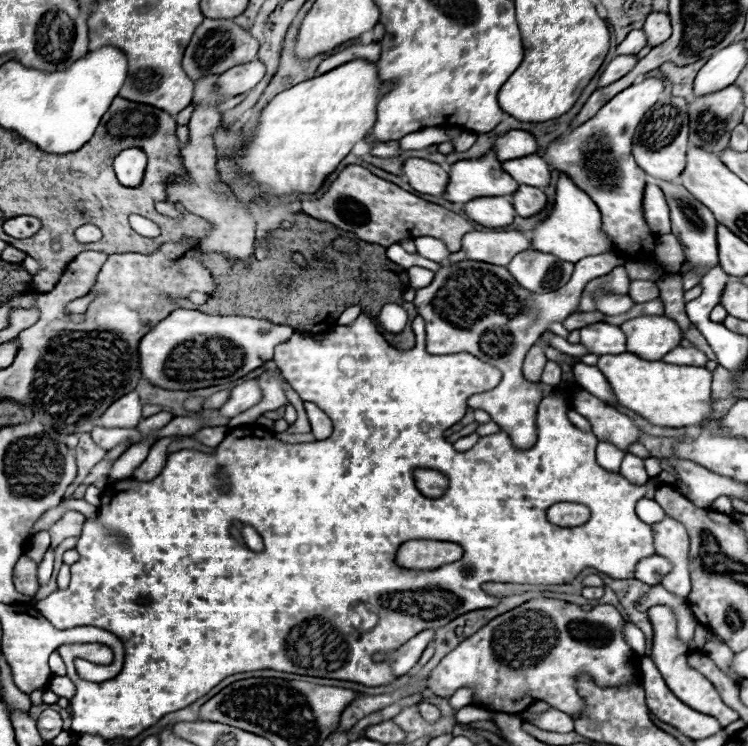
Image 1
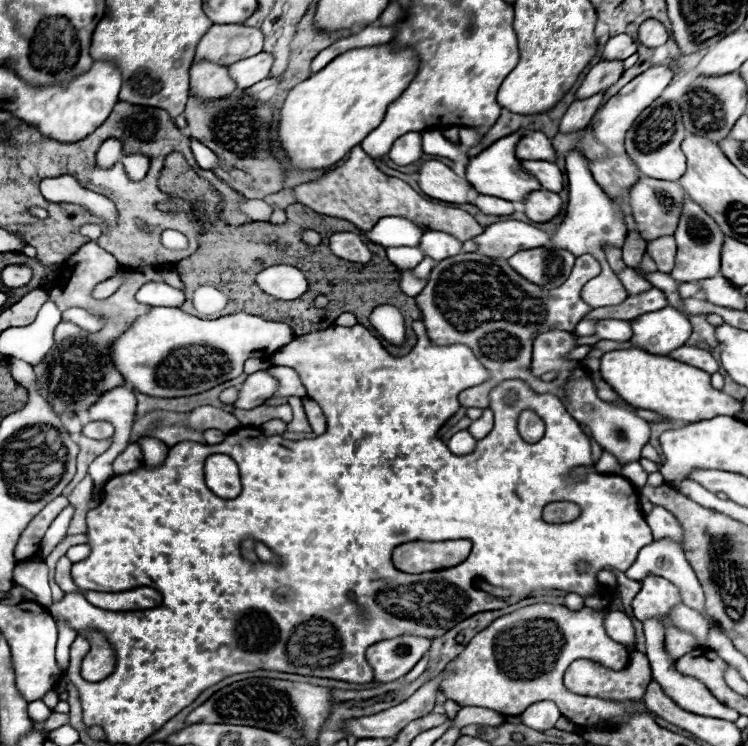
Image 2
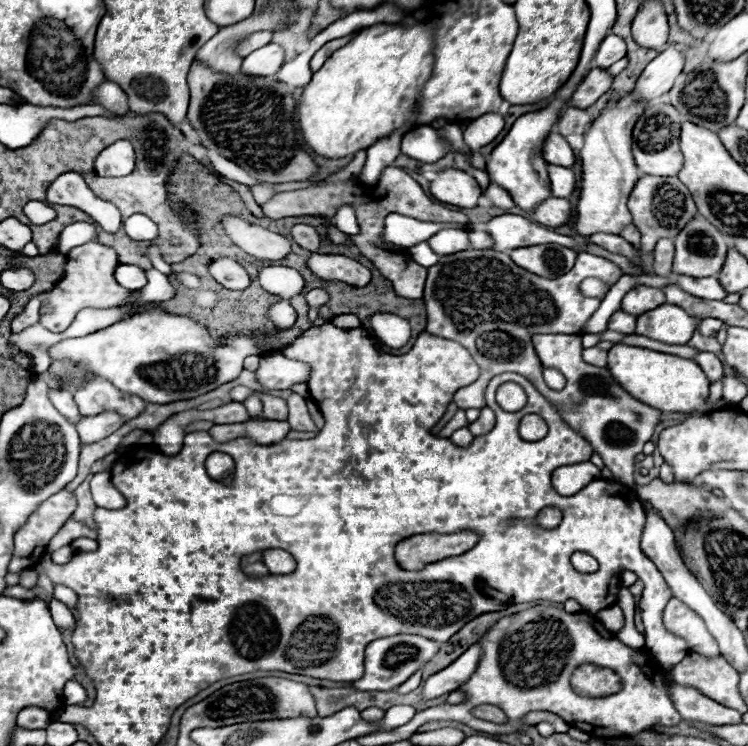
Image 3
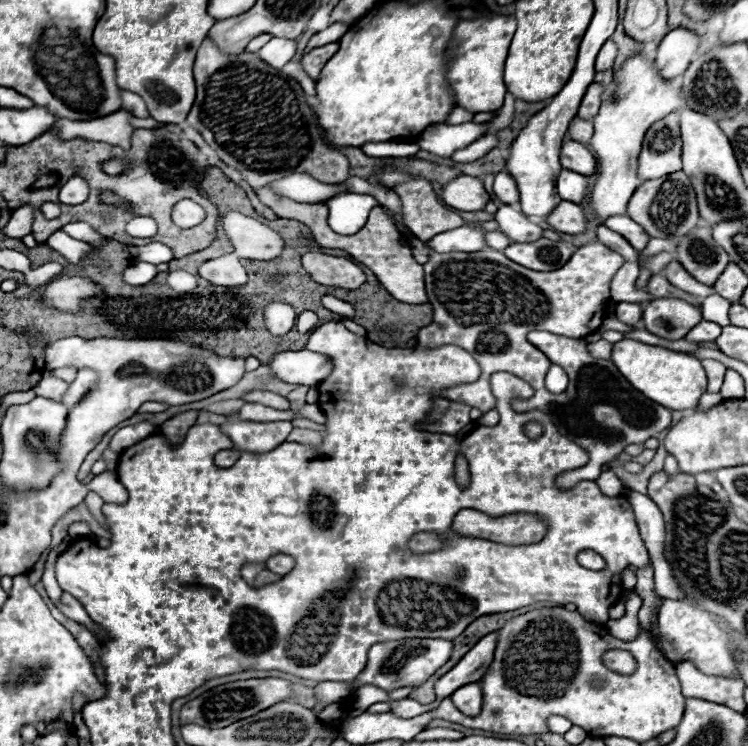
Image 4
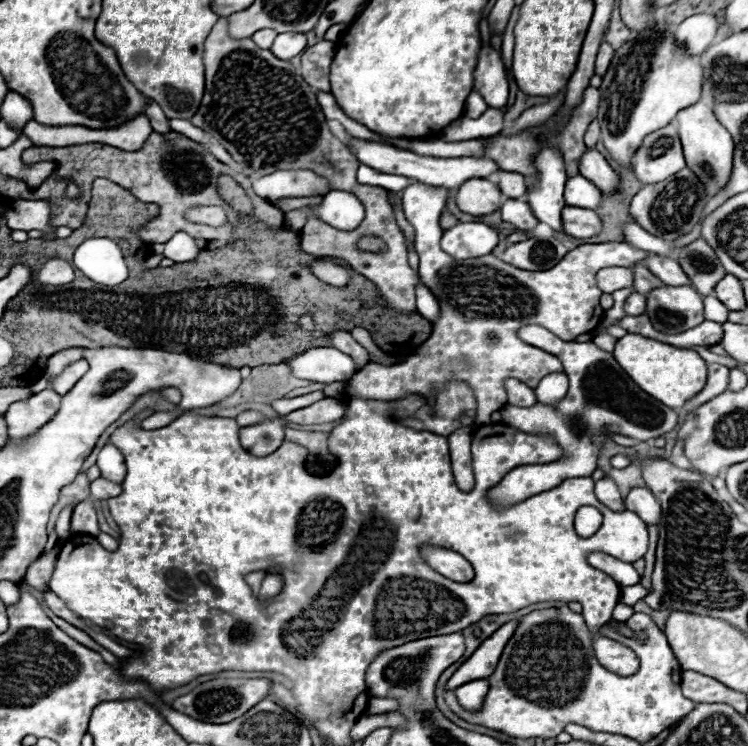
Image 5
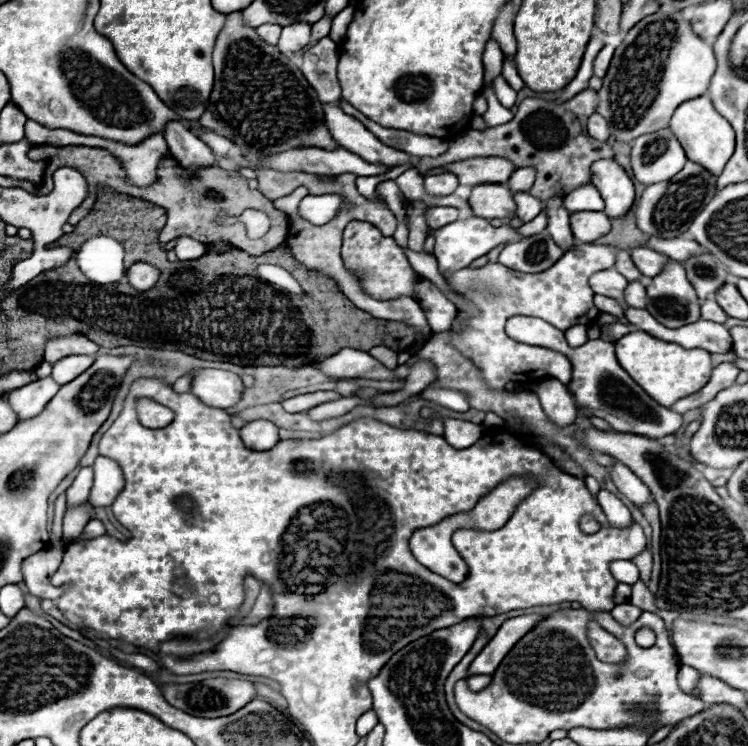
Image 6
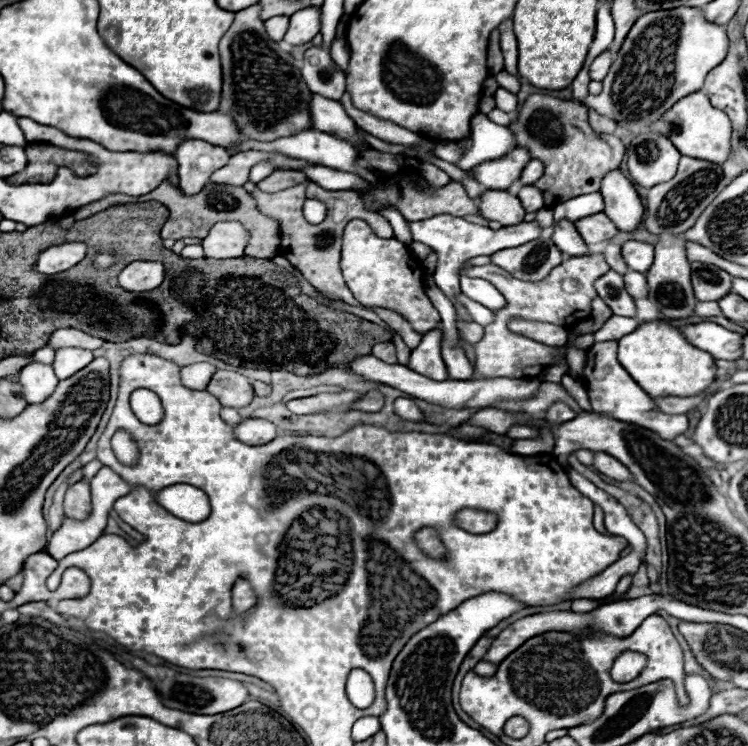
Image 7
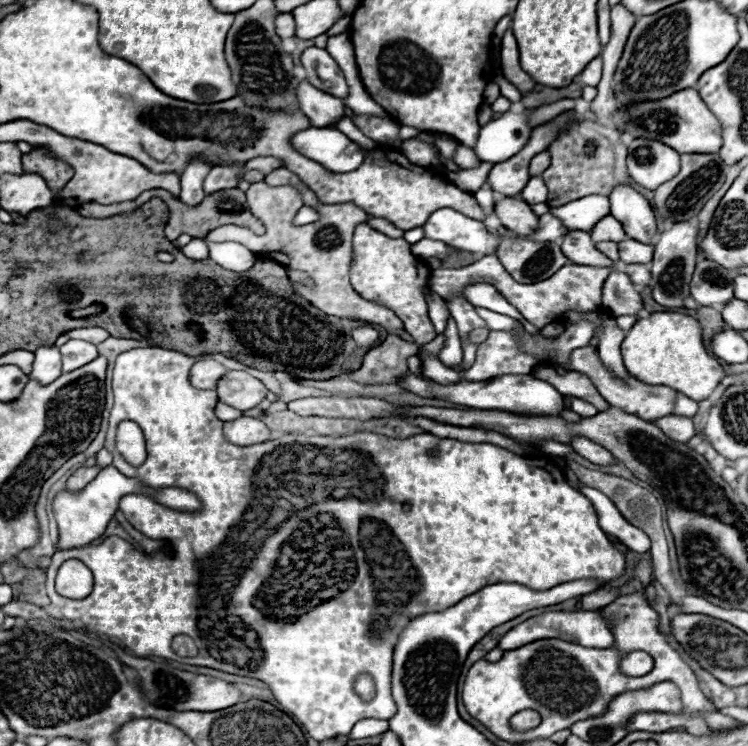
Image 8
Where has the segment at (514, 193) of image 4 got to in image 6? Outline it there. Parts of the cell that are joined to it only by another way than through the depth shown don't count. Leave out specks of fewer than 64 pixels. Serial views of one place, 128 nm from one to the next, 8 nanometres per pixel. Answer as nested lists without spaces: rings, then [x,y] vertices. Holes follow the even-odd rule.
[[[518,168],[510,176],[508,184],[510,184],[512,192],[524,192],[524,190],[530,188],[530,184],[534,184],[534,180],[536,180],[536,170],[534,168]]]

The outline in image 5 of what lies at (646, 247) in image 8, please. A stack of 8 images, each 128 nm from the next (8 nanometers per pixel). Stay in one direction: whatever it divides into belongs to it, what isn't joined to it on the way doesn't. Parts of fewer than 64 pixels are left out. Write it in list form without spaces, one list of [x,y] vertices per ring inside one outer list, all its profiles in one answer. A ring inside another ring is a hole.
[[[648,254],[642,264],[646,268],[650,268],[650,272],[660,278],[664,284],[668,286],[676,286],[676,284],[690,284],[688,276],[682,272],[680,264],[674,258],[664,258],[658,254]]]

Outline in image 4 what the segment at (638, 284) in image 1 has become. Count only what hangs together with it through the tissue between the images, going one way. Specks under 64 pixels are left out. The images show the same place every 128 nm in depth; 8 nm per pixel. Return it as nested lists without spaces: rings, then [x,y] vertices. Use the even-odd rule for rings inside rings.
[[[504,204],[496,212],[496,222],[500,224],[500,230],[512,238],[512,242],[534,242],[542,238],[542,228],[528,220],[526,214],[512,208],[510,204]]]

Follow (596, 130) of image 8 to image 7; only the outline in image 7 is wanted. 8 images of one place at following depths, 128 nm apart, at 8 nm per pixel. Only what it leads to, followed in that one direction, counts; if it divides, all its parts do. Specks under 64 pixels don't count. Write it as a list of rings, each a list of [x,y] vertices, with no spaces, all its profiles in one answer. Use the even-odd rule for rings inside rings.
[[[532,94],[526,98],[516,124],[510,128],[516,134],[516,146],[528,148],[530,156],[542,160],[546,166],[544,176],[536,180],[536,186],[544,194],[546,208],[552,208],[554,204],[566,202],[574,196],[598,192],[606,172],[618,170],[618,162],[622,162],[626,154],[624,144],[616,136],[598,136],[598,132],[590,128],[588,108],[580,102]]]

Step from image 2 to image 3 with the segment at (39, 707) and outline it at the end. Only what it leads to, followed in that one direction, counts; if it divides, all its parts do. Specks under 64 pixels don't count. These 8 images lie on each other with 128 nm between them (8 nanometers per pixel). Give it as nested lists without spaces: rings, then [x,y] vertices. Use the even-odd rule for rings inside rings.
[[[24,708],[18,714],[18,724],[22,728],[46,728],[52,722],[52,716],[44,708]]]

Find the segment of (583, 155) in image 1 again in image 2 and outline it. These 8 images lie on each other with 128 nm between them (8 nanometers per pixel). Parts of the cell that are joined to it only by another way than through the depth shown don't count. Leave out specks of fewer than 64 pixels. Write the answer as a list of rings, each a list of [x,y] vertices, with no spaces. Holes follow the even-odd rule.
[[[658,64],[658,66],[650,66],[646,72],[642,72],[640,76],[636,76],[632,82],[628,82],[616,96],[612,96],[606,106],[602,106],[596,116],[592,118],[590,126],[592,132],[584,134],[578,142],[578,148],[582,148],[586,152],[586,158],[590,160],[590,168],[594,172],[594,178],[598,180],[598,184],[610,192],[610,196],[618,198],[620,208],[624,212],[624,220],[628,230],[634,230],[634,218],[630,214],[630,204],[628,204],[628,192],[632,188],[632,184],[640,178],[636,172],[634,162],[628,158],[628,154],[624,152],[624,136],[630,130],[630,124],[638,118],[638,114],[648,108],[648,104],[652,104],[662,92],[664,88],[670,84],[670,80],[674,78],[674,70],[668,64]]]

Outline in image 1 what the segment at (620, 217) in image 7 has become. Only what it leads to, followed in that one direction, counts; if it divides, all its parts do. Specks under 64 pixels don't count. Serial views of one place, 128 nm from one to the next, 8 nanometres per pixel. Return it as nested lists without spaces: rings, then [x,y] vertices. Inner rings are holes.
[[[510,130],[510,132],[506,132],[504,136],[500,136],[494,142],[492,150],[504,162],[504,160],[514,160],[514,158],[536,154],[538,152],[538,144],[536,144],[536,138],[530,132]]]

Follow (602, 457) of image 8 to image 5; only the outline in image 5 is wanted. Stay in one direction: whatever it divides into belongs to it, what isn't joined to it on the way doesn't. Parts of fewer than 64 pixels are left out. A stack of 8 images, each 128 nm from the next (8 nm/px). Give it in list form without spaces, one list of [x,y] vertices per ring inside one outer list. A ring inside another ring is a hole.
[[[632,488],[626,496],[626,508],[636,512],[646,524],[658,522],[658,502],[648,488]]]

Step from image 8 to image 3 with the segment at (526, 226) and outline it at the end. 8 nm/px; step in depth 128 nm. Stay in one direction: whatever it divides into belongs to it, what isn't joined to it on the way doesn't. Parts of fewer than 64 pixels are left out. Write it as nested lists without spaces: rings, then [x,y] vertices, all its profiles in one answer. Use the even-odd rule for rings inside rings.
[[[442,170],[440,178],[430,184],[430,192],[440,202],[460,208],[474,208],[482,196],[478,182],[462,170]]]

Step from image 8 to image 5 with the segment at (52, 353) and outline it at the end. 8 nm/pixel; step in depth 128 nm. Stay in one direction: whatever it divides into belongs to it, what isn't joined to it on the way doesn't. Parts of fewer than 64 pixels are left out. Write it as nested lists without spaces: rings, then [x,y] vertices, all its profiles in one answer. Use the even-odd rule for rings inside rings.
[[[44,388],[26,400],[10,404],[10,408],[6,410],[8,436],[12,440],[18,440],[20,436],[26,438],[28,434],[36,432],[56,414],[58,404],[60,404],[60,394],[56,394],[52,388]]]

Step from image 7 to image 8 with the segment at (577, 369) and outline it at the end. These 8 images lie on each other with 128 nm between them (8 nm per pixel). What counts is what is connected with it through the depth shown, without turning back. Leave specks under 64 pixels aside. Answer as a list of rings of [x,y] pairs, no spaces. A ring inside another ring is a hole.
[[[536,366],[532,374],[538,376],[540,380],[550,382],[564,396],[576,396],[576,398],[582,398],[582,400],[594,404],[598,408],[598,412],[606,412],[606,408],[610,408],[610,404],[598,394],[598,390],[594,388],[594,384],[590,382],[590,378],[584,376],[584,374],[580,374],[580,372],[566,372],[564,376],[560,376],[550,366]]]

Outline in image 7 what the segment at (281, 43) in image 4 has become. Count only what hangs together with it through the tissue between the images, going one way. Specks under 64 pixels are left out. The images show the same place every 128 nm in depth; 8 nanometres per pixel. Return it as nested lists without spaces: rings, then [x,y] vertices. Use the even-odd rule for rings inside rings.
[[[304,8],[290,16],[290,28],[284,36],[288,44],[300,46],[320,32],[320,8]]]

